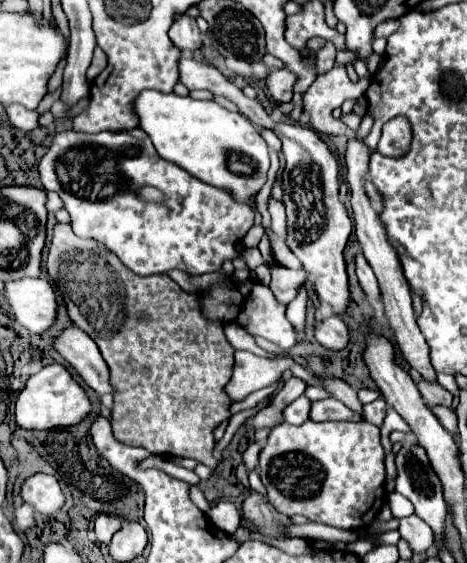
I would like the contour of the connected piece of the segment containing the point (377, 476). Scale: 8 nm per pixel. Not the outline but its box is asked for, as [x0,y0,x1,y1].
[259,422,387,530]

